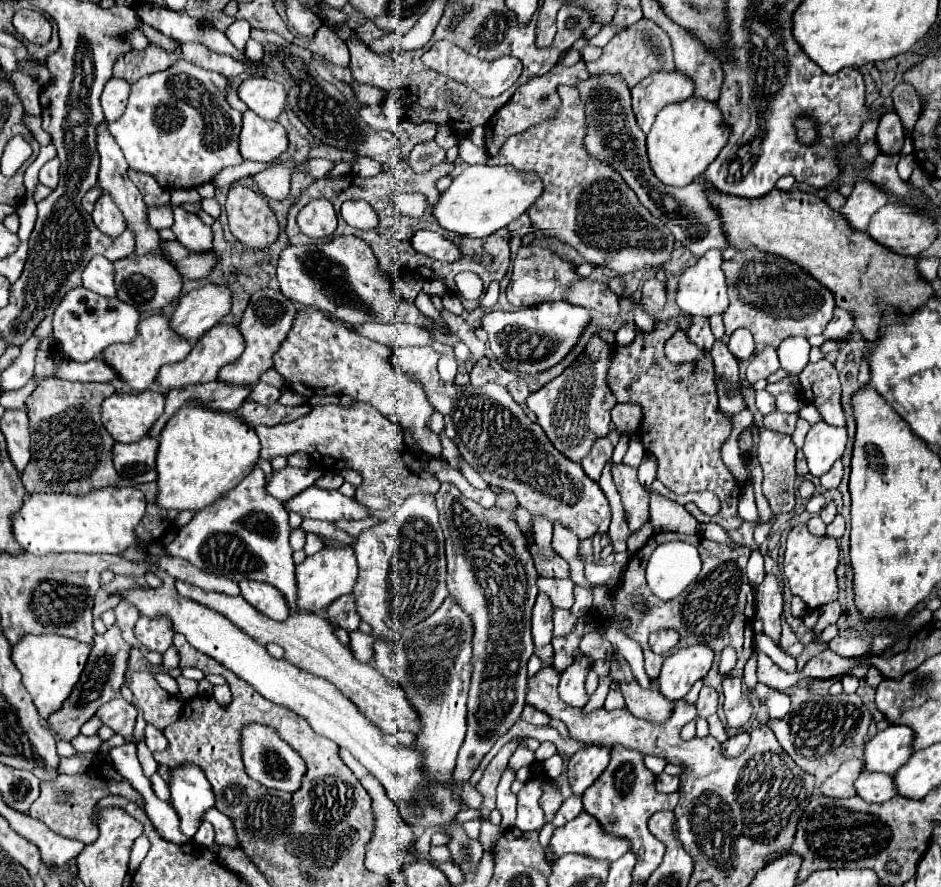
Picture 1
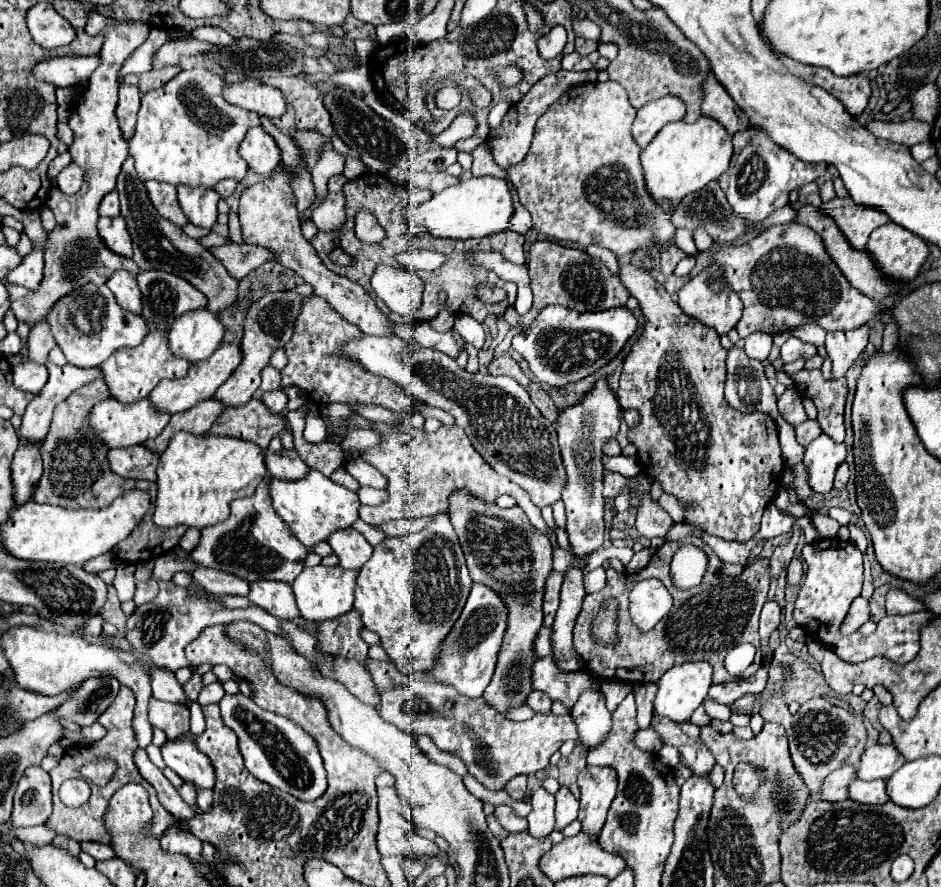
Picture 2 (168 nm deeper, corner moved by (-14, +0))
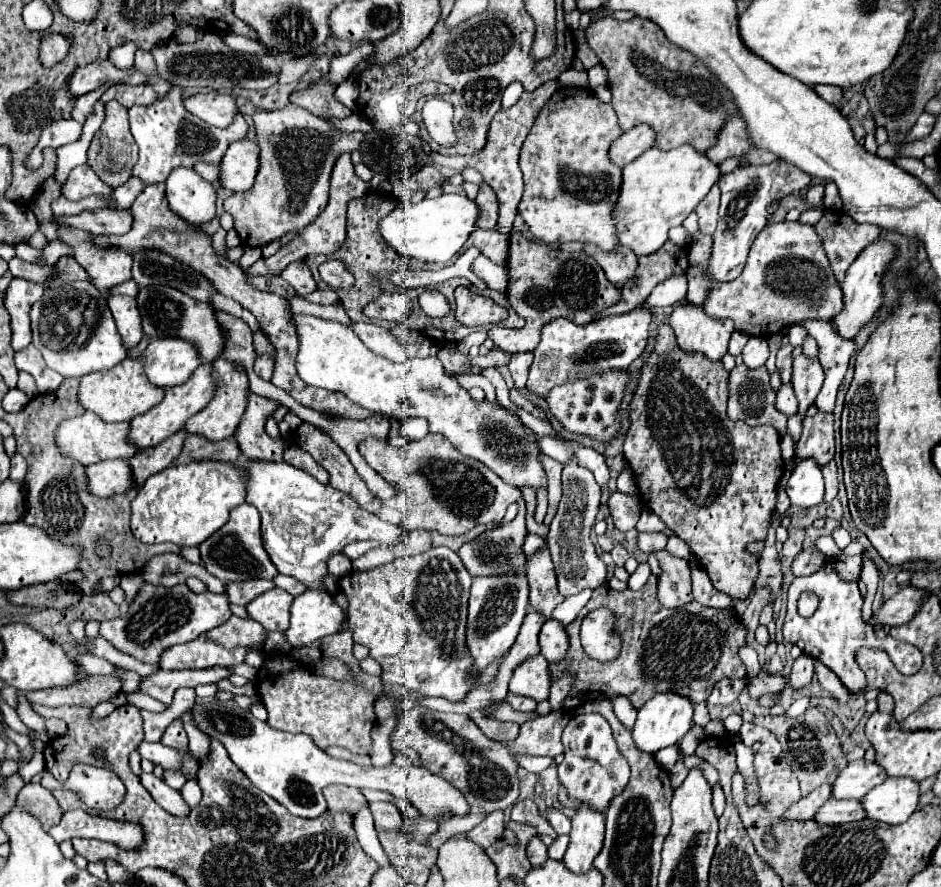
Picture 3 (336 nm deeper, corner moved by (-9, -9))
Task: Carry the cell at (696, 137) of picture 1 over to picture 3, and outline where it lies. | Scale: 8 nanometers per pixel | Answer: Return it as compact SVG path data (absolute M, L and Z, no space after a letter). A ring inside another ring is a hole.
M691 144L673 150L659 150L653 146L643 152L623 168L623 186L615 208L621 244L629 246L637 256L647 256L659 250L667 240L669 228L683 224L719 180L719 174L719 166Z

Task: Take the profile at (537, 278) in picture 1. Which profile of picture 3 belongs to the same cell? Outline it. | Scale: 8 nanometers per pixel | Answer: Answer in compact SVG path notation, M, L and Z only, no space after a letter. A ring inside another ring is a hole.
M519 232L511 234L507 272L507 300L511 308L525 318L525 326L519 330L491 328L489 338L497 348L509 354L533 350L539 344L539 330L543 322L551 322L551 318L567 318L575 324L587 324L599 312L615 306L621 300L621 290L605 278L605 272L591 256L585 252L553 250L547 244L525 240Z

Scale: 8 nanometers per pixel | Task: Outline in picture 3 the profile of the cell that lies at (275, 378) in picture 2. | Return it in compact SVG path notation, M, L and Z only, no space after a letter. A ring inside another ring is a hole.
M267 356L255 358L255 374L269 382L269 380L271 380L271 376L273 376L273 360L271 360L271 358L267 358Z

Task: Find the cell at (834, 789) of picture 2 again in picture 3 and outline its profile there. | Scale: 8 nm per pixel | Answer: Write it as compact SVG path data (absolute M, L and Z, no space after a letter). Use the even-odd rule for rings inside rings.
M823 784L823 786L815 788L809 796L805 796L797 804L793 804L787 810L785 818L789 818L789 820L813 820L817 810L831 798L831 792L833 792L831 784Z

